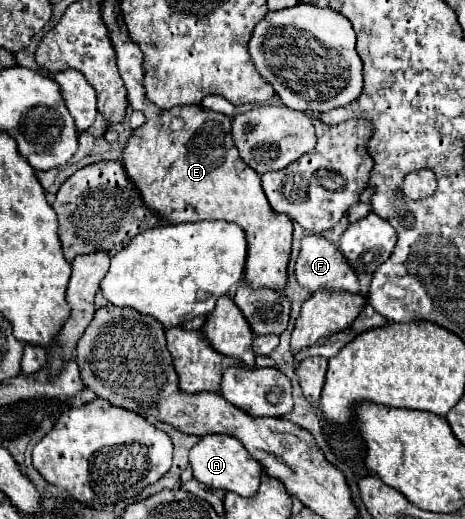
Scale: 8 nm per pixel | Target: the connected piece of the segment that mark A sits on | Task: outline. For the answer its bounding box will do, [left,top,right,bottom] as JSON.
[190,435,262,497]

